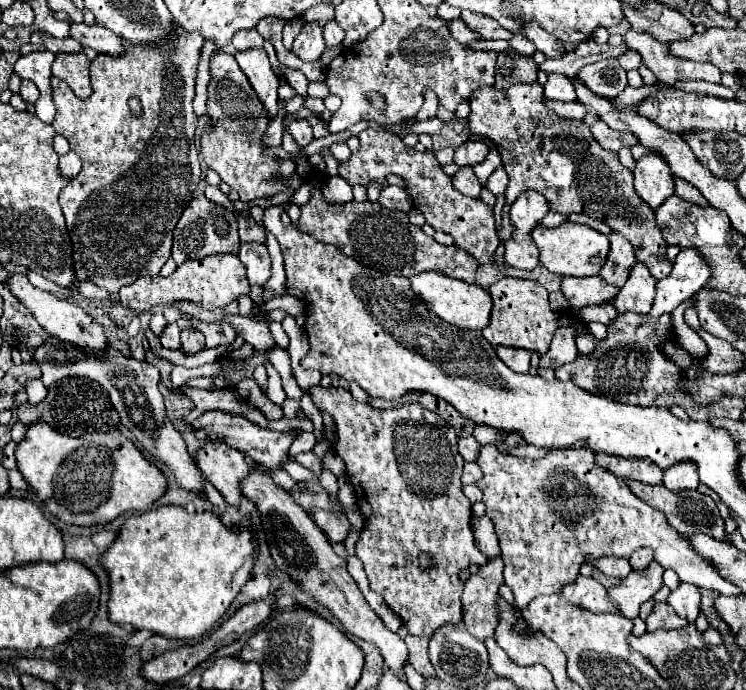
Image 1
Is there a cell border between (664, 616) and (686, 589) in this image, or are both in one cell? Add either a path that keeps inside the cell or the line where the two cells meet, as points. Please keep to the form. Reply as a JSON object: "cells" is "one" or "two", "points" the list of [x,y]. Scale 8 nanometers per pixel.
{"cells":"two","points":[[667,602],[672,606],[672,609],[680,617],[687,619],[689,623]]}

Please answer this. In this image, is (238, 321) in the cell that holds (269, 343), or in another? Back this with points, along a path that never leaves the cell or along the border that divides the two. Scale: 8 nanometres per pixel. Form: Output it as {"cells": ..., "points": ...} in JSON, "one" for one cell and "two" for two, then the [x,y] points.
{"cells":"one","points":[[264,339]]}

